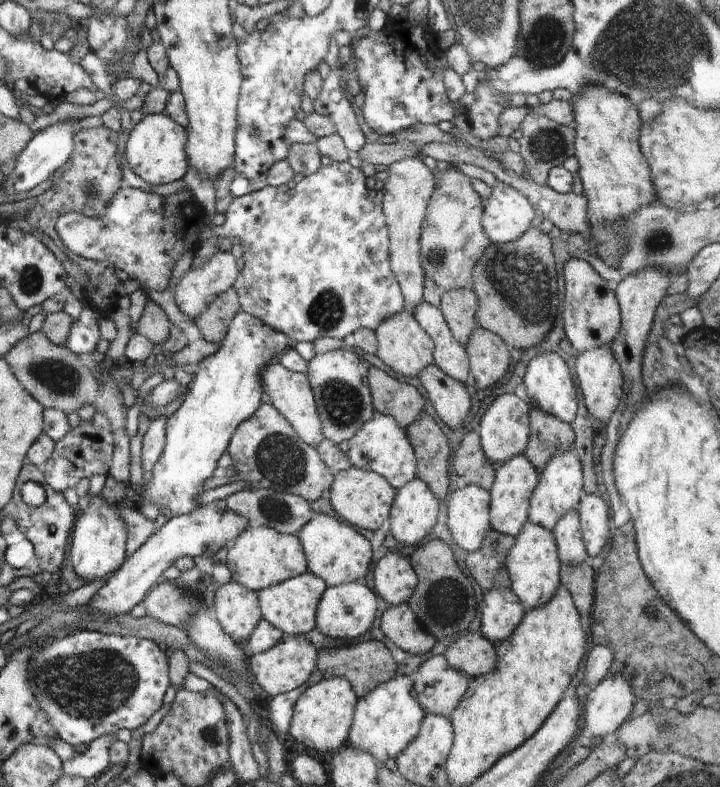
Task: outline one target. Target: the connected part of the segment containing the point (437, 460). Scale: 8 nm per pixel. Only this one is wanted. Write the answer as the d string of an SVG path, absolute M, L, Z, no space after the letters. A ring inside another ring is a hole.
M422 410L407 427L406 437L417 459L416 477L422 480L438 502L448 497L450 446L433 418Z

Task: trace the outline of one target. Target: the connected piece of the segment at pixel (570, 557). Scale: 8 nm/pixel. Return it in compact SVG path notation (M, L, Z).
M577 508L566 512L551 531L555 537L559 560L563 564L580 565L590 562L586 553Z

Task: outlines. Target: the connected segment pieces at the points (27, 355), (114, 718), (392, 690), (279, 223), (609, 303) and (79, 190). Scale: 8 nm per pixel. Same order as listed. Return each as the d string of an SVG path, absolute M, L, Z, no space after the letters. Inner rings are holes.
M40 331L20 340L4 357L22 386L44 406L60 410L64 415L78 413L89 403L88 396L99 390L98 380L80 361L78 355L62 345L50 343Z
M82 629L75 631L63 637L54 637L51 641L46 641L39 647L32 658L29 659L27 667L27 680L31 681L31 692L35 694L35 700L39 708L45 713L47 722L52 726L57 738L70 744L73 747L79 744L88 744L95 742L97 739L107 735L115 735L120 729L133 729L146 724L153 714L163 706L163 699L166 690L170 686L169 683L169 665L164 653L164 648L158 648L155 641L150 641L135 635L108 635L107 633L100 633L97 631L86 631Z
M395 676L376 686L356 704L348 744L368 752L379 767L388 758L395 759L419 734L425 713L414 696L413 680L413 676Z
M334 161L302 178L292 188L267 185L251 194L234 197L222 226L208 222L203 227L201 242L211 236L240 238L244 266L233 288L238 294L241 312L254 316L296 344L314 343L327 337L343 341L358 328L374 331L385 319L406 310L391 270L385 217L380 205L369 198L366 179L360 169L347 161Z
M576 257L564 264L564 279L566 299L561 314L563 330L570 345L577 354L603 345L610 346L621 326L621 313L611 283L602 279L586 260Z
M104 125L76 132L72 138L70 170L65 171L60 180L56 180L49 190L38 196L32 209L26 213L25 221L36 230L46 233L62 251L64 246L55 230L59 217L69 211L81 213L86 217L100 217L115 196L116 190L120 188L122 174L116 160L116 136L116 132Z

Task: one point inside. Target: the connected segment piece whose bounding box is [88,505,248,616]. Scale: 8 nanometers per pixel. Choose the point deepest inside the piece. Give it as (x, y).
(204, 532)

